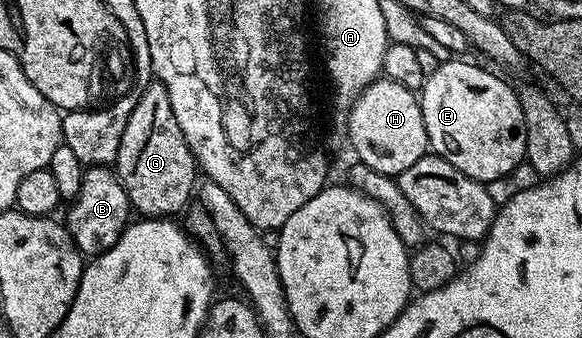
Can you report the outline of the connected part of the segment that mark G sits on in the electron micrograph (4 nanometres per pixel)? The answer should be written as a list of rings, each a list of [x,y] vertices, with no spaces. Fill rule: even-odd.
[[[152,80],[138,91],[135,107],[125,124],[125,132],[121,132],[121,148],[115,157],[113,169],[131,201],[132,211],[139,216],[175,216],[196,193],[195,157],[181,132],[181,124],[177,124],[177,116],[173,116],[169,92],[165,92],[158,80]]]

